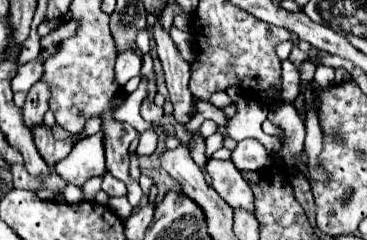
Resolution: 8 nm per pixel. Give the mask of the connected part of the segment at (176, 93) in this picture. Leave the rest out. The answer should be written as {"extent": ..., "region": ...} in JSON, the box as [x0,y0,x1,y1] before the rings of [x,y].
{"extent":[153,21,193,125],"region":[[[159,21],[153,29],[153,39],[157,43],[157,55],[163,63],[169,99],[175,109],[175,119],[179,125],[185,125],[189,121],[187,113],[191,111],[191,99],[193,99],[189,91],[189,63],[181,59],[171,37],[161,29]]]}

